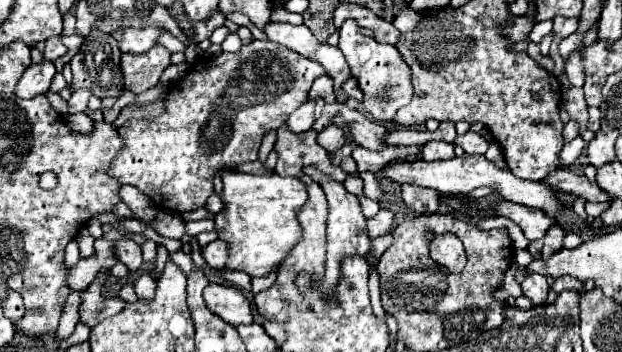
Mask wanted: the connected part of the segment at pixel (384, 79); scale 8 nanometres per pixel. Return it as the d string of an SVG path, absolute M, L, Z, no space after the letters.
M346 19L340 27L340 41L338 41L338 47L340 51L344 53L350 69L352 69L352 75L358 79L362 91L364 91L364 109L376 119L376 121L392 121L394 113L402 107L402 105L408 105L410 99L412 99L412 83L410 83L410 69L408 65L402 61L398 49L394 45L386 45L386 43L378 43L374 37L368 37L368 35L362 35L362 27L358 27L358 23L354 23L354 19Z

